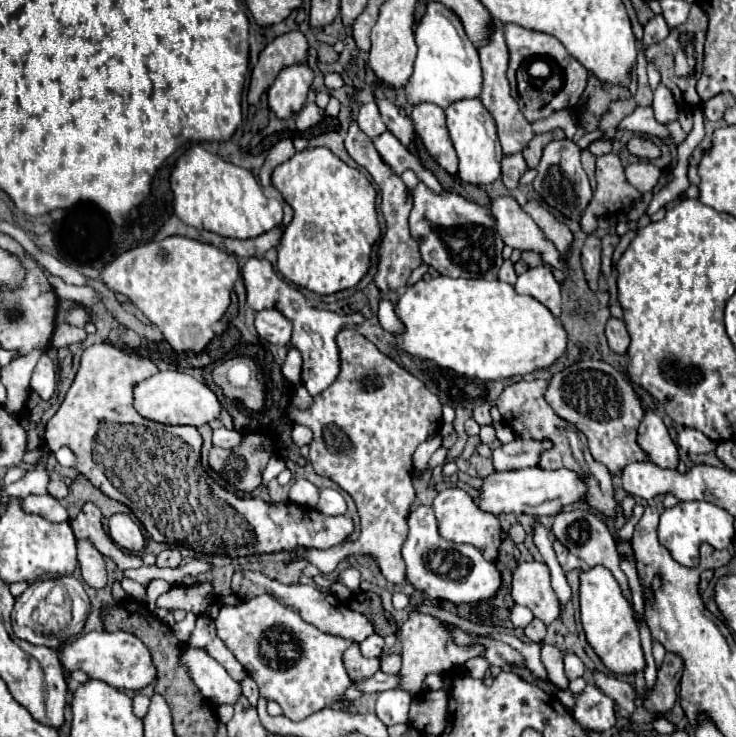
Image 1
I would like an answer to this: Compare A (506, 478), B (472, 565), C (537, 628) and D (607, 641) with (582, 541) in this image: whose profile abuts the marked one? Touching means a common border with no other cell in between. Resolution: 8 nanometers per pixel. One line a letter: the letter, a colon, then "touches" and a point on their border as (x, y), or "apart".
A: touches (561, 510)
B: apart
C: apart
D: touches (616, 581)

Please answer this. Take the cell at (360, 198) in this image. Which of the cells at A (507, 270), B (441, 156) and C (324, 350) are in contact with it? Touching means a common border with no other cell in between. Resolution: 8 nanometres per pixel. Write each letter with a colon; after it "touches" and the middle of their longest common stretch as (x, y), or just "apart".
A: apart
B: apart
C: touches (286, 280)

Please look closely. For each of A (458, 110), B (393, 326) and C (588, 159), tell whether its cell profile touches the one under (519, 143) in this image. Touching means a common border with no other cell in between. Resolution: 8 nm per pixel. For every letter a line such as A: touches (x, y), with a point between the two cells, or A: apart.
A: touches (494, 124)
B: apart
C: apart

